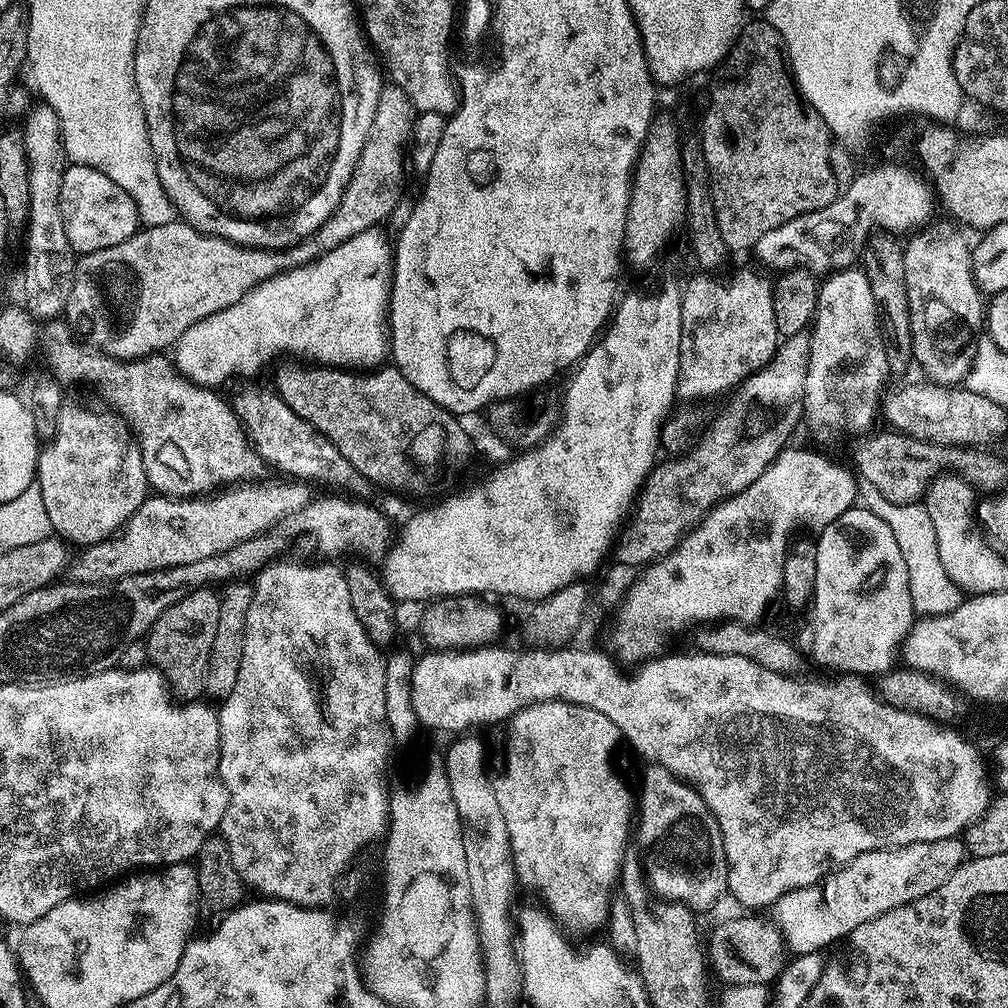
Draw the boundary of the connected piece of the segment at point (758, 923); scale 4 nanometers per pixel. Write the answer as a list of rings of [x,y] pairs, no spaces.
[[[744,914],[724,920],[712,933],[706,936],[706,956],[710,961],[710,972],[722,980],[725,985],[740,983],[762,983],[771,985],[786,963],[786,945],[780,929],[771,919],[763,920],[760,914]]]

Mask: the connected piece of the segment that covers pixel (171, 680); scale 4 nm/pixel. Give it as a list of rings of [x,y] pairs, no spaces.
[[[208,586],[185,592],[181,600],[175,600],[153,622],[143,641],[147,663],[164,677],[177,701],[196,702],[204,696],[208,651],[210,642],[214,640],[214,625],[218,622],[219,601],[219,595]]]

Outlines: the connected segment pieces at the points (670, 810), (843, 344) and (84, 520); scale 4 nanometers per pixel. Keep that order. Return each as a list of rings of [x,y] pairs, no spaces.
[[[657,764],[645,767],[644,777],[638,788],[638,828],[640,824],[640,848],[638,857],[649,889],[659,899],[673,900],[675,904],[684,904],[693,913],[701,914],[712,908],[728,892],[728,859],[722,842],[722,834],[714,814],[702,802],[698,793],[679,780],[670,770]]]
[[[856,266],[844,268],[840,272],[831,273],[821,283],[810,335],[812,345],[804,387],[803,419],[806,421],[806,428],[808,424],[809,430],[820,440],[840,440],[843,436],[860,438],[871,433],[872,423],[876,416],[878,420],[882,412],[882,397],[886,392],[884,383],[890,380],[890,375],[886,350],[880,337],[880,321],[876,315],[874,294],[870,294],[870,282],[863,270]]]
[[[61,404],[58,430],[39,453],[34,480],[41,486],[51,531],[69,545],[87,546],[108,540],[150,495],[132,429],[115,411],[103,411],[95,412],[84,404]]]

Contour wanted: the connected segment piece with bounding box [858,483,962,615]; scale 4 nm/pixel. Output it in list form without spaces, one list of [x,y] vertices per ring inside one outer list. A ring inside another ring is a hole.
[[[866,483],[859,485],[858,500],[863,507],[882,518],[882,522],[890,526],[890,534],[898,538],[898,550],[902,550],[902,558],[906,562],[910,578],[913,609],[920,614],[944,615],[957,608],[962,603],[962,588],[953,582],[950,574],[946,574],[946,566],[942,566],[942,558],[938,558],[938,538],[934,534],[934,522],[930,522],[930,514],[926,514],[923,503],[895,504],[890,502],[890,498],[874,490],[874,486]]]

